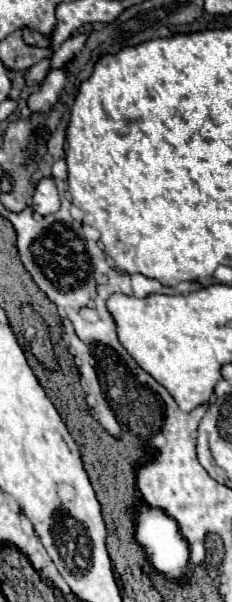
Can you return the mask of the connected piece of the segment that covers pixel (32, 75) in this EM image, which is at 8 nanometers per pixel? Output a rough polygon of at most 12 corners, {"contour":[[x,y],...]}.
{"contour":[[50,58],[24,74],[26,86],[40,84],[50,70]]}

